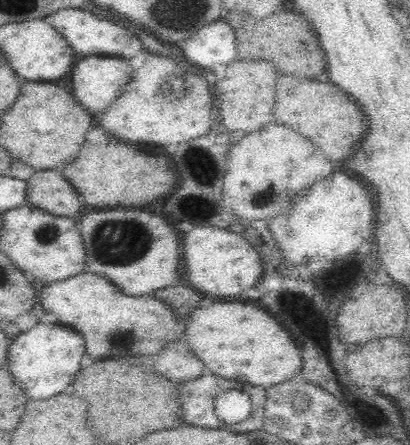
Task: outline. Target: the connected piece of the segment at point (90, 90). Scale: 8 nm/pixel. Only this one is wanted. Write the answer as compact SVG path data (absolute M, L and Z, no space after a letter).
M120 56L78 57L73 63L70 75L72 97L90 113L96 115L98 111L104 111L120 95L121 90L130 81L132 72L130 62Z

